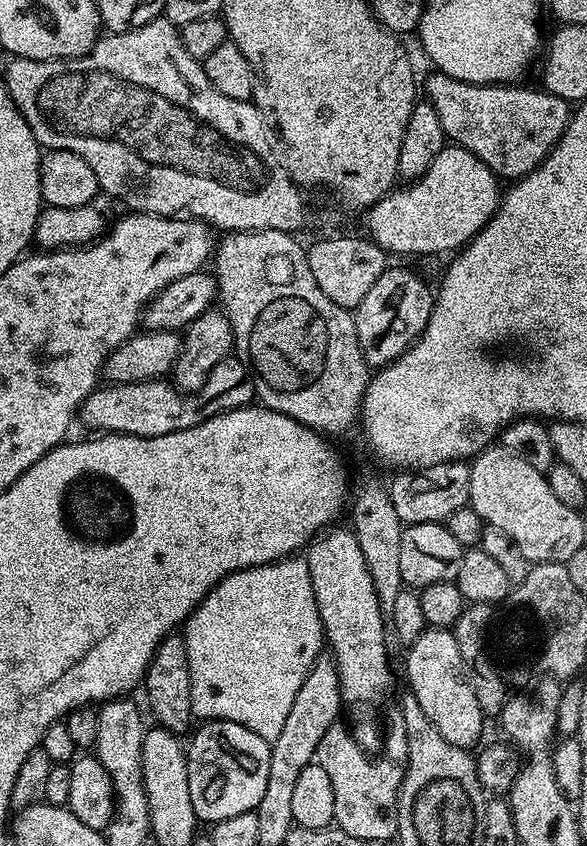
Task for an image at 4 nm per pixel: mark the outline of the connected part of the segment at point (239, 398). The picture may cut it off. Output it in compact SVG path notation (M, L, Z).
M238 358L218 362L198 391L183 393L167 379L147 380L133 384L97 386L80 404L79 423L104 434L125 436L161 436L198 426L219 412L247 408L253 403L254 389L248 367Z

